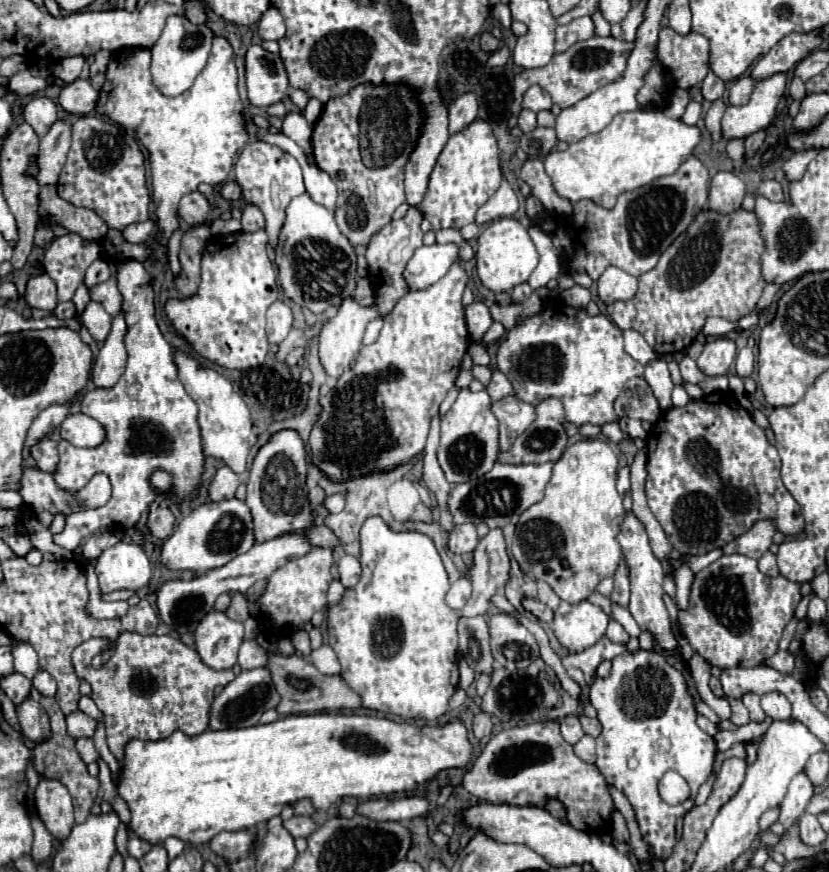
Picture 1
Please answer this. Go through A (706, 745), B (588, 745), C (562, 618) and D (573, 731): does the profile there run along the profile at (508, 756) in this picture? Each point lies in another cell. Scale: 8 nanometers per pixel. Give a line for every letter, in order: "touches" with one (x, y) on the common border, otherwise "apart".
A: touches (602, 774)
B: touches (580, 758)
C: apart
D: touches (562, 735)

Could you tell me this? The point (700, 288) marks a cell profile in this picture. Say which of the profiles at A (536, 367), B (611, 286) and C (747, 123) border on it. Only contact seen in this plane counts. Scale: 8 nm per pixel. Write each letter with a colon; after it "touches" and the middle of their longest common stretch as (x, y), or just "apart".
A: touches (613, 322)
B: touches (626, 299)
C: apart

